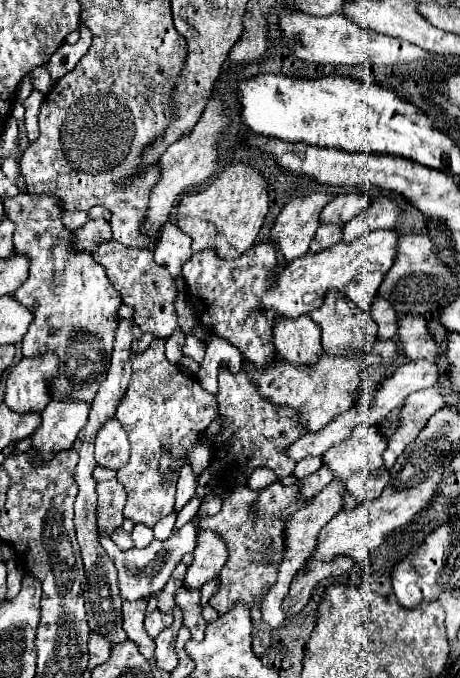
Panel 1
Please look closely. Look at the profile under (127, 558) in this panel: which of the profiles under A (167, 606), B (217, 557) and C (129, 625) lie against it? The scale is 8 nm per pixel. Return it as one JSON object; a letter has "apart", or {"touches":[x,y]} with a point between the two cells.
{"A":{"touches":[165,583]},"B":{"touches":[195,541]},"C":{"touches":[132,601]}}

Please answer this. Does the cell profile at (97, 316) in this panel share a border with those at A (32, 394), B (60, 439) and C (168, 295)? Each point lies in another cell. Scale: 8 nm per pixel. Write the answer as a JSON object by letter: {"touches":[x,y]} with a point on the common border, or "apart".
{"A":{"touches":[53,374]},"B":{"touches":[69,402]},"C":{"touches":[107,277]}}

